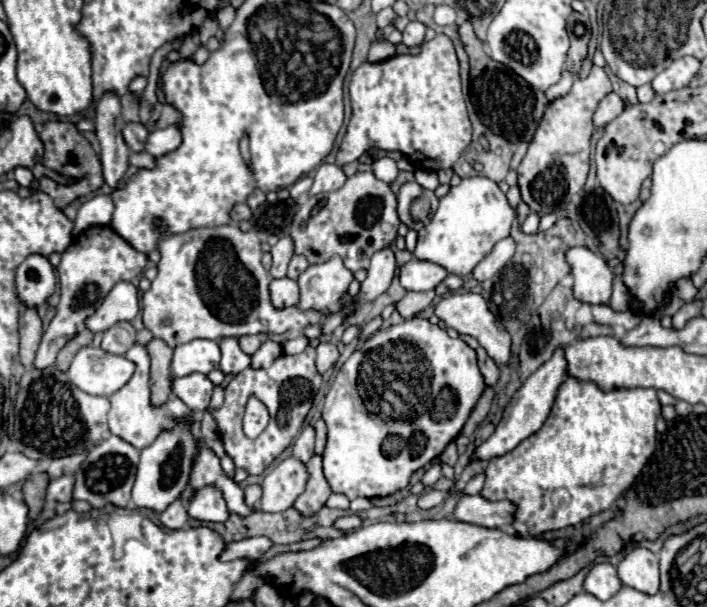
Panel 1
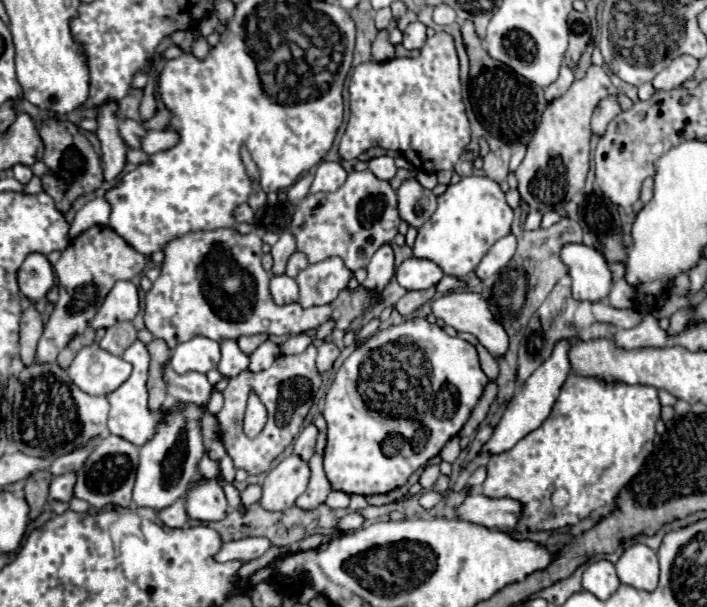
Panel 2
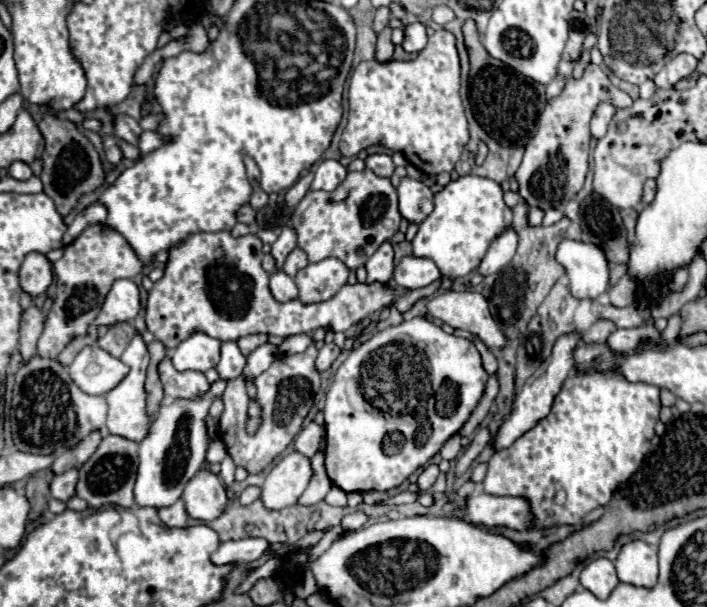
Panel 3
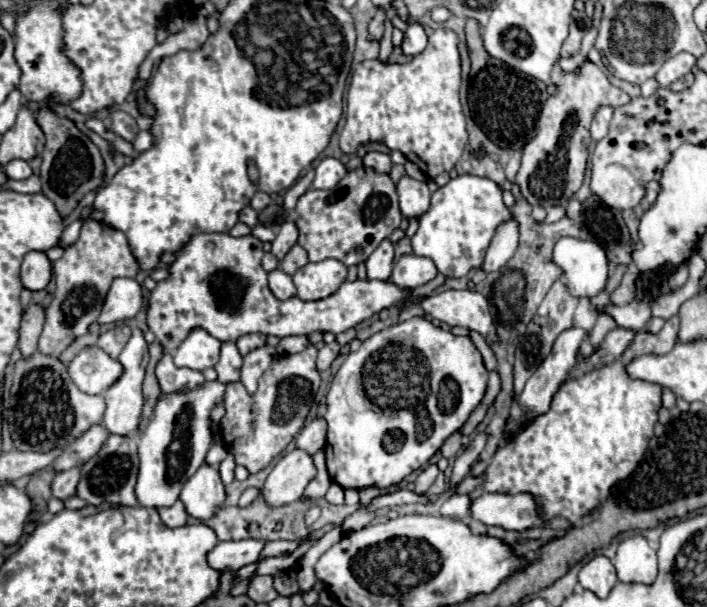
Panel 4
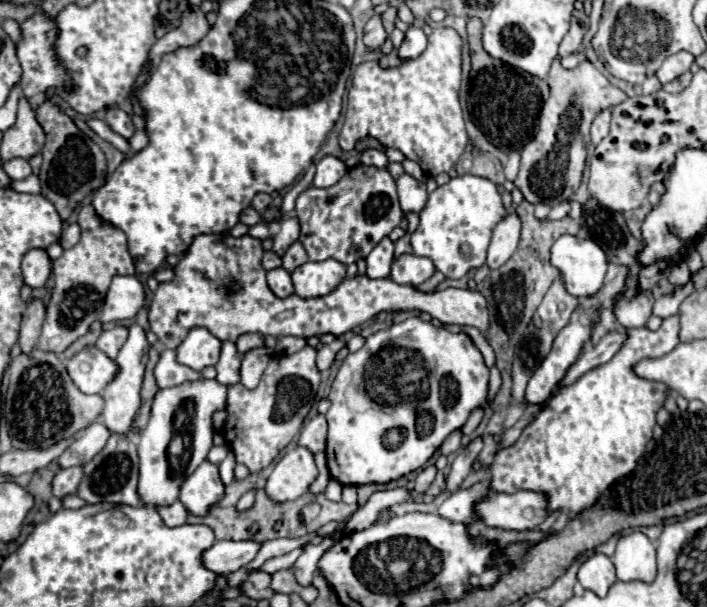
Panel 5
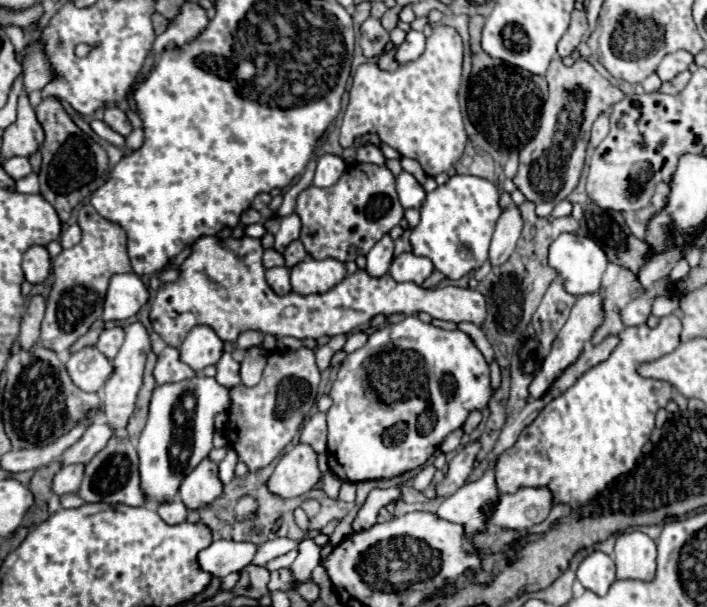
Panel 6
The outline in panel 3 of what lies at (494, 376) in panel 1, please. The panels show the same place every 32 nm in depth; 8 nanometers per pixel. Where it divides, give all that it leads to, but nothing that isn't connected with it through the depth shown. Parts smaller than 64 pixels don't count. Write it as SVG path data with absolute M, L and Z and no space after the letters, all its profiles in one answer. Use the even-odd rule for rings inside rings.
M476 338L474 340L474 344L476 344L476 348L478 348L478 352L480 352L480 356L482 356L482 366L484 366L484 370L492 376L492 374L496 374L498 372L498 364L496 364L496 358L494 358L494 354Z

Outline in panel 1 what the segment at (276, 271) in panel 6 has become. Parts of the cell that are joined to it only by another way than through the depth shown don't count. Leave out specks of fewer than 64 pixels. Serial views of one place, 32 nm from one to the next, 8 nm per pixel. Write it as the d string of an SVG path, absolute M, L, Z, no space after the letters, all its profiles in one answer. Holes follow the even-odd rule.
M280 278L270 282L270 298L274 308L298 306L298 284L290 278Z

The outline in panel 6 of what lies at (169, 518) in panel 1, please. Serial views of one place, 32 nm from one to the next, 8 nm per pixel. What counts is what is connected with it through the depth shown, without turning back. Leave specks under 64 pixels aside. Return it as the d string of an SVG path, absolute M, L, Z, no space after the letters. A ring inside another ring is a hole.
M174 500L172 504L160 504L156 512L160 514L160 518L162 518L166 524L174 526L174 524L186 522L186 512L188 512L188 510L186 510L186 506L182 504L182 500Z

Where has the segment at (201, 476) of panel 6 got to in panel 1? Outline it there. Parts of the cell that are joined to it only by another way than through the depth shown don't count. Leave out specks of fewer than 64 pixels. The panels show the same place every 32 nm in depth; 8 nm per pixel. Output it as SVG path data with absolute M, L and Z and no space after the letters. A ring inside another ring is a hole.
M212 486L202 488L200 492L196 492L196 496L192 496L188 504L188 514L190 518L200 522L226 522L230 516L224 498Z

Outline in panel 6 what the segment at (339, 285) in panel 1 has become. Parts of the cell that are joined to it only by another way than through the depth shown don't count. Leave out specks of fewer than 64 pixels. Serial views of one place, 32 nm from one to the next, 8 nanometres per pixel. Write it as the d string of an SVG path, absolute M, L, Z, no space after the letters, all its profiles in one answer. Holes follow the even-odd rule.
M304 260L296 268L292 268L292 288L302 294L324 294L332 290L344 276L346 266L338 260Z

